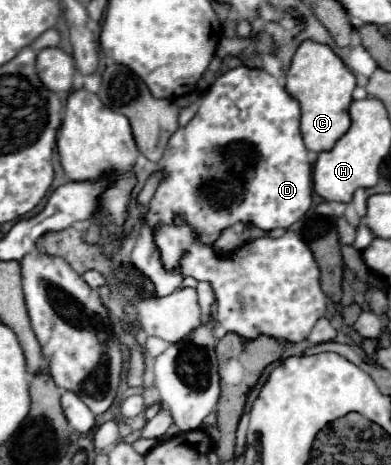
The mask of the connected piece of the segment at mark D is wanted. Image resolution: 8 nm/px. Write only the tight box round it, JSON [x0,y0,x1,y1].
[131,67,313,297]

